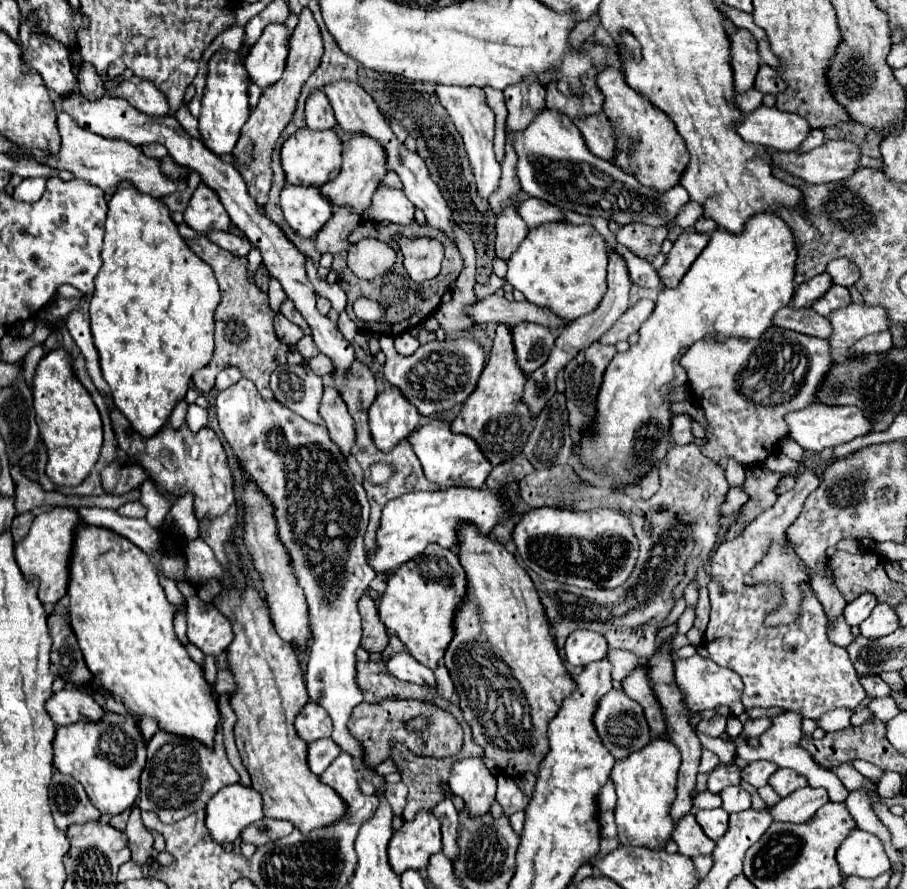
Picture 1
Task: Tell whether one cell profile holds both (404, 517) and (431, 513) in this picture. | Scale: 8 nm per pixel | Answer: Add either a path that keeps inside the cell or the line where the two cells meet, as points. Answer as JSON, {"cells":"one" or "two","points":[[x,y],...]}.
{"cells":"one","points":[[418,517]]}

